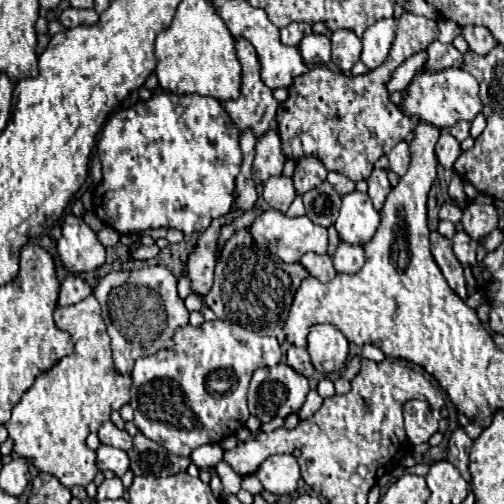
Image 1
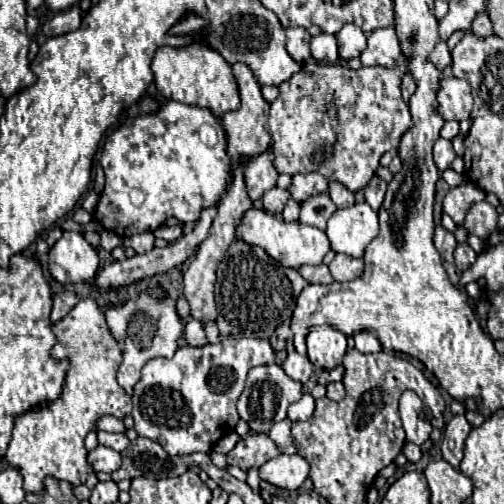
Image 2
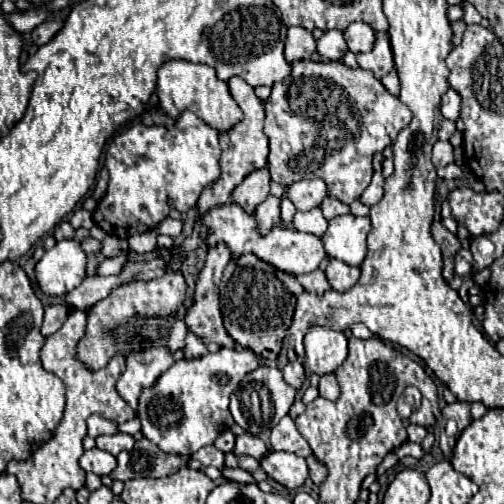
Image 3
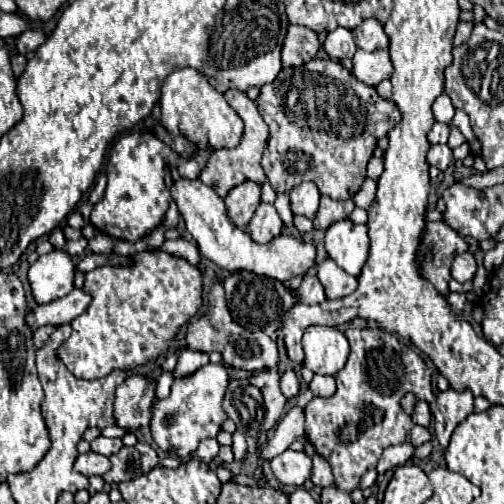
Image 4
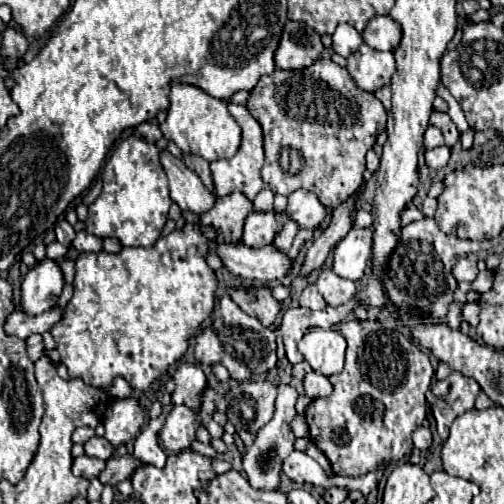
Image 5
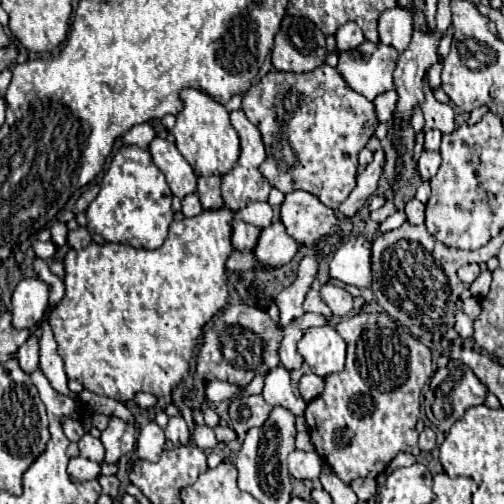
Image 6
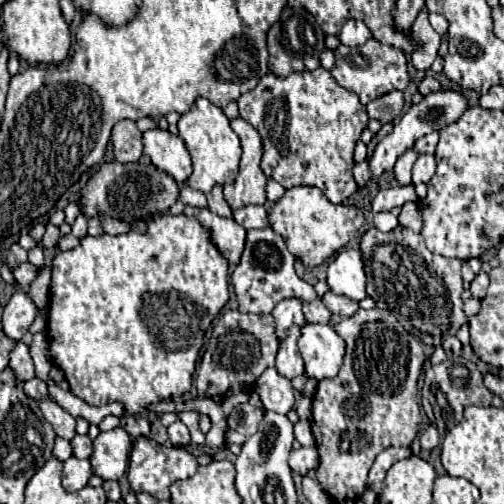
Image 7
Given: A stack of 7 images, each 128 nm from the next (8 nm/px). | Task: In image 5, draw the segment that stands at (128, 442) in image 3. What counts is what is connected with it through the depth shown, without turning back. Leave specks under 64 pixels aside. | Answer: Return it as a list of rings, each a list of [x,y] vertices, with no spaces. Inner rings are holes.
[[[90,438],[86,444],[84,444],[84,454],[86,456],[92,456],[92,458],[100,458],[100,460],[108,460],[112,456],[116,448],[112,448],[112,444],[108,444],[108,440],[104,438]]]

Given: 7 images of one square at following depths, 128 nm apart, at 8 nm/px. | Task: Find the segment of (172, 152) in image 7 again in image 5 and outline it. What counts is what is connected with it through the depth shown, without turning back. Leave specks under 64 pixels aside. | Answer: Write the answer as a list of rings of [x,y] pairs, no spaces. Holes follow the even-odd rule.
[[[162,150],[160,164],[170,182],[170,198],[184,212],[190,210],[196,216],[202,216],[204,212],[208,212],[208,208],[212,208],[216,196],[208,192],[208,188],[202,184],[196,172],[192,172],[180,158],[172,156],[168,150]]]

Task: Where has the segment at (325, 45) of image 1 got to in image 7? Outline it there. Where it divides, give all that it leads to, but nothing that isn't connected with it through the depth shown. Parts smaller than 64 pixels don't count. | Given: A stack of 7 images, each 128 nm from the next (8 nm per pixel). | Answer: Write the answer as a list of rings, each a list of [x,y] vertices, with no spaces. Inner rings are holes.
[[[348,20],[342,26],[338,38],[346,46],[362,46],[362,44],[366,44],[372,38],[372,32],[370,32],[370,28],[364,22],[360,22],[360,20]]]

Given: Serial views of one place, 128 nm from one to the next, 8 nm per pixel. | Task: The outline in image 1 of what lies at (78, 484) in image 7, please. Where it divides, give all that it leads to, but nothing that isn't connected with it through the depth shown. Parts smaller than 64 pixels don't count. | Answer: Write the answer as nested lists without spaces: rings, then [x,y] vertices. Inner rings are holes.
[[[100,444],[100,448],[96,450],[96,464],[102,472],[110,470],[116,476],[124,476],[124,472],[128,470],[128,456],[120,448]]]

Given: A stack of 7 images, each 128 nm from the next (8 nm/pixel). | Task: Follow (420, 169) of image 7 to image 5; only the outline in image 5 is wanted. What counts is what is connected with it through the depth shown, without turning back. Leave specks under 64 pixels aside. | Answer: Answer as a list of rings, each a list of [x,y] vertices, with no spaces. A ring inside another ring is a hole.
[[[440,146],[440,148],[432,148],[432,150],[426,150],[426,166],[434,172],[442,170],[450,158],[450,148],[448,146]]]

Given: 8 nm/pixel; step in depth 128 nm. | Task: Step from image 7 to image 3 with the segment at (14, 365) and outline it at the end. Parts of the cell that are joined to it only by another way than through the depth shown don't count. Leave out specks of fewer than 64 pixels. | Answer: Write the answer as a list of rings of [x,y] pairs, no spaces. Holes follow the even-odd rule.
[[[60,302],[50,304],[44,312],[44,324],[42,324],[42,330],[40,330],[42,336],[48,338],[50,334],[54,334],[64,324],[66,316],[68,316],[68,308],[64,304],[60,304]]]

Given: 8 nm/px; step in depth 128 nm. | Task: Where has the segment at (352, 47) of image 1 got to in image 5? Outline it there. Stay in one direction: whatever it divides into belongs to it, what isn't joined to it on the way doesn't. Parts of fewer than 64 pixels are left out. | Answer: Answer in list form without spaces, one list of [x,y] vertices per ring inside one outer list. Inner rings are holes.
[[[376,16],[364,28],[362,38],[376,50],[396,50],[402,40],[402,30],[400,24],[394,22],[390,16]]]

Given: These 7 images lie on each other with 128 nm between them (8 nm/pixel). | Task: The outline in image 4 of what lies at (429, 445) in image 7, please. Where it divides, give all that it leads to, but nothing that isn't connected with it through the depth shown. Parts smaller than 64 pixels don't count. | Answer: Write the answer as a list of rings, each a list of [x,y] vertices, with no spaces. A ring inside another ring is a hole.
[[[414,426],[412,428],[412,446],[420,446],[430,440],[430,432],[424,426]]]

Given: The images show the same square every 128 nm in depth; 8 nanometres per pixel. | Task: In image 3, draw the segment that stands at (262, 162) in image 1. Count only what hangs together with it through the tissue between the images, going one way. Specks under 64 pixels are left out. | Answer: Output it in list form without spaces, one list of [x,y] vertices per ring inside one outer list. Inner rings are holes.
[[[260,168],[252,174],[248,174],[242,184],[238,184],[232,192],[232,200],[244,208],[248,214],[252,214],[256,210],[256,206],[260,202],[266,200],[268,196],[268,190],[270,190],[270,176],[268,176],[268,170],[266,168]]]

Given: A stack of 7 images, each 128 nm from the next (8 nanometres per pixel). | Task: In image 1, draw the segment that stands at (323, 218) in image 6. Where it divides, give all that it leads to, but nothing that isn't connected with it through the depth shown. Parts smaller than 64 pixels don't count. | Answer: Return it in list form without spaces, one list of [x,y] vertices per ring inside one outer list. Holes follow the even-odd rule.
[[[306,156],[304,160],[300,160],[296,164],[294,170],[294,188],[298,194],[304,194],[316,186],[320,186],[326,180],[326,168],[320,164],[320,160],[316,160],[314,156]]]

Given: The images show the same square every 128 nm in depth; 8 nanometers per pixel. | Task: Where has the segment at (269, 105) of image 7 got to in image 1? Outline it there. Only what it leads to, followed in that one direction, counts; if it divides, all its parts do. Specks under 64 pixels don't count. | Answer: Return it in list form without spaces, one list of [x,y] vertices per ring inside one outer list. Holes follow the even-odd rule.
[[[404,12],[398,20],[394,46],[378,68],[362,76],[346,76],[340,70],[316,66],[298,76],[288,88],[288,100],[278,106],[276,124],[286,158],[300,160],[302,156],[316,156],[328,172],[338,172],[352,182],[368,180],[374,162],[388,154],[398,142],[408,140],[414,132],[414,122],[392,100],[386,84],[394,70],[410,56],[426,50],[436,38],[436,20]]]

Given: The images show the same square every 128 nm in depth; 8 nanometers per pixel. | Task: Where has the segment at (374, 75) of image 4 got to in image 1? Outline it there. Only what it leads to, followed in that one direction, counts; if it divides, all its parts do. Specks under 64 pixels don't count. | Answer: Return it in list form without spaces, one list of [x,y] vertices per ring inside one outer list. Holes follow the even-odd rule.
[[[394,18],[380,20],[364,32],[364,36],[362,36],[362,44],[364,44],[362,62],[370,70],[378,68],[386,60],[386,56],[392,48],[394,36],[396,36],[396,20]]]

